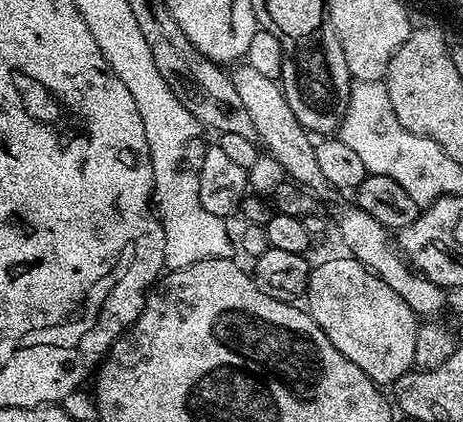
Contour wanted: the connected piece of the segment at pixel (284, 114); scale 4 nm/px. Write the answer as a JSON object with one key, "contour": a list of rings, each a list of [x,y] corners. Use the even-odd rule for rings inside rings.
{"contour":[[[240,64],[231,71],[230,77],[234,84],[234,89],[238,92],[242,105],[246,108],[246,113],[250,116],[251,123],[259,138],[259,145],[278,164],[282,164],[285,175],[291,181],[296,182],[305,190],[316,195],[317,199],[324,200],[333,197],[332,185],[322,176],[322,168],[318,168],[318,156],[316,155],[316,142],[313,135],[302,124],[298,124],[298,116],[290,112],[290,104],[286,104],[286,96],[277,79],[261,76],[254,68],[246,64]]]}

